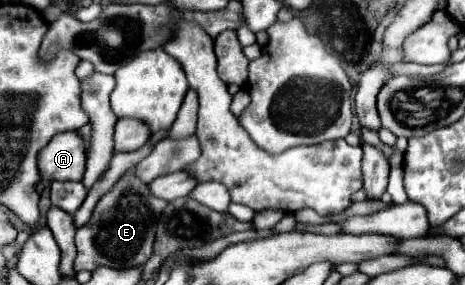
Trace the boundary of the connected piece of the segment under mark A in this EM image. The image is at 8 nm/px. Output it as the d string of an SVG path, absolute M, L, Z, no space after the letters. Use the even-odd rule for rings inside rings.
M64 132L54 136L38 156L38 168L42 178L46 180L82 180L82 172L86 170L86 146L84 138L78 132Z

